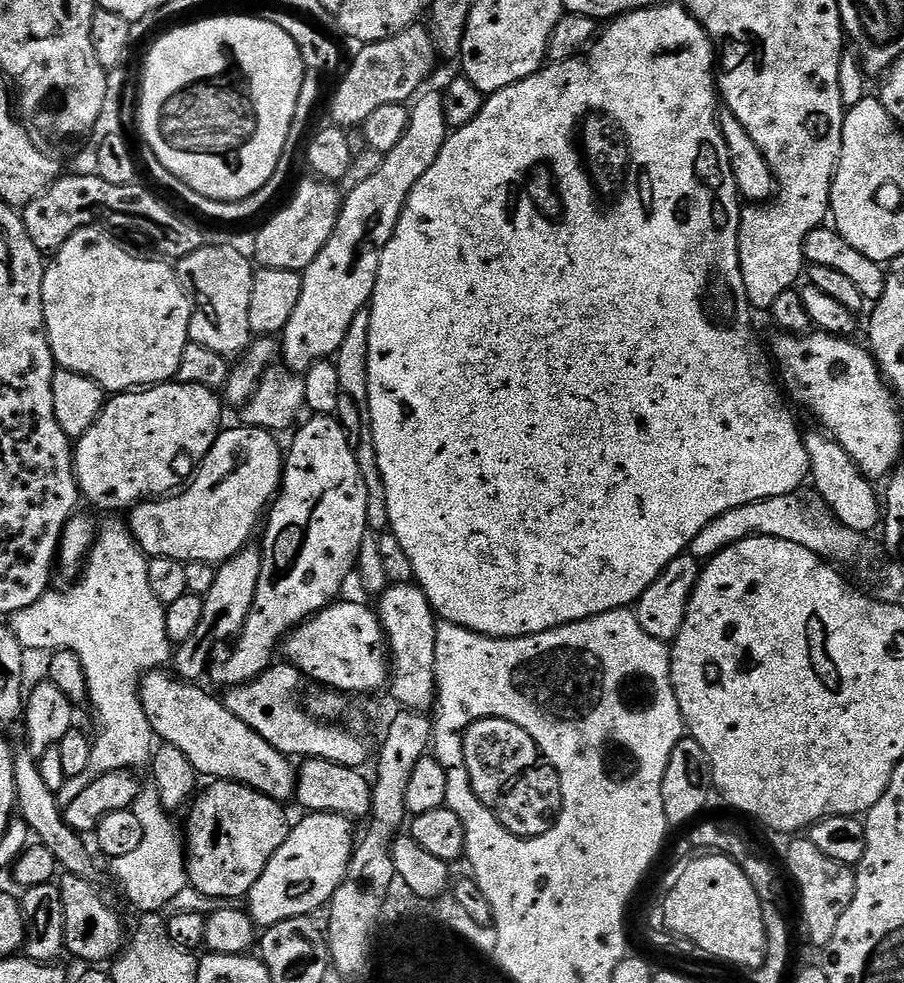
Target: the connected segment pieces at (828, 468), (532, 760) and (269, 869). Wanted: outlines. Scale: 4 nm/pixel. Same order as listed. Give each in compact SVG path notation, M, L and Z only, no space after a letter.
M815 430L803 433L806 454L808 455L808 474L810 484L816 487L815 495L824 501L839 520L850 530L861 534L869 534L881 527L882 524L882 500L872 489L873 481L865 476L863 470L856 465L854 458L842 450L842 446L833 440L827 432Z
M480 719L469 724L463 738L463 762L471 789L478 799L489 806L495 805L505 784L539 763L537 743L520 726L505 719Z
M314 812L301 817L289 827L286 842L278 846L246 897L246 911L261 929L286 918L311 917L320 907L321 911L331 901L348 869L354 847L353 821L333 812Z

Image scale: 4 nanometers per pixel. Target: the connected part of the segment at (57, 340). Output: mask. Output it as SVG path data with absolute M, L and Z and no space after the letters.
M83 228L78 230L51 257L50 263L44 270L42 282L42 302L44 303L44 328L48 332L48 345L52 351L52 359L65 372L73 372L78 376L85 376L103 388L105 393L119 394L133 390L143 390L153 384L166 384L175 377L178 362L182 362L182 350L188 345L188 327L192 317L192 301L184 285L178 282L176 269L171 263L160 258L145 258L143 255L131 256L123 243L114 239L113 233L102 228Z

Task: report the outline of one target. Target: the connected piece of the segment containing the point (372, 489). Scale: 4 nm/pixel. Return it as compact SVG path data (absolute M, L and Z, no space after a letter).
M365 310L354 314L354 322L350 322L350 330L346 330L346 338L342 338L342 346L336 351L334 363L338 370L340 391L350 403L356 407L356 416L362 423L354 428L354 451L358 470L366 486L366 522L368 531L372 534L384 534L389 531L390 514L386 506L386 486L380 477L374 438L372 437L372 419L368 405L368 351L370 350L370 311Z

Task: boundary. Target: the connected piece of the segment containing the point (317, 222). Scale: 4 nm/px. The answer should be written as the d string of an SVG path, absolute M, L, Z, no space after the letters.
M307 178L296 188L292 201L277 216L272 216L260 228L256 236L254 260L260 268L290 270L303 273L305 268L318 258L322 246L330 238L340 217L341 193L336 193L331 183L316 178Z

